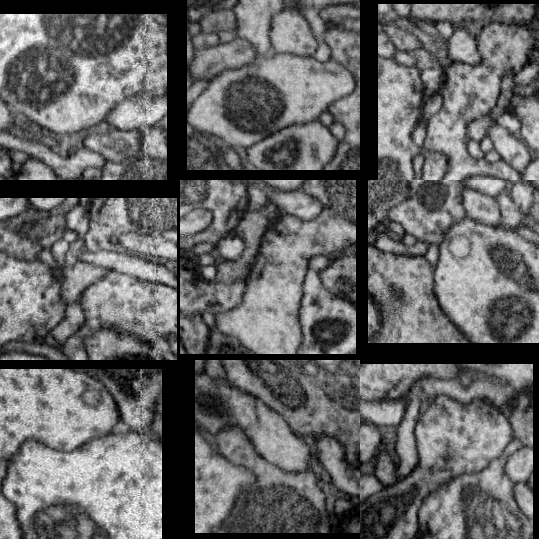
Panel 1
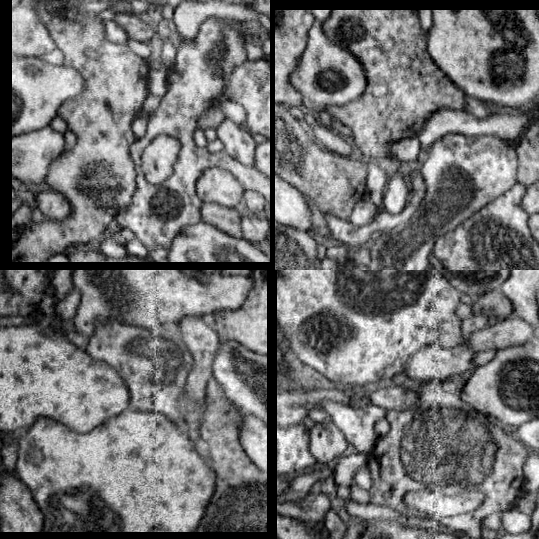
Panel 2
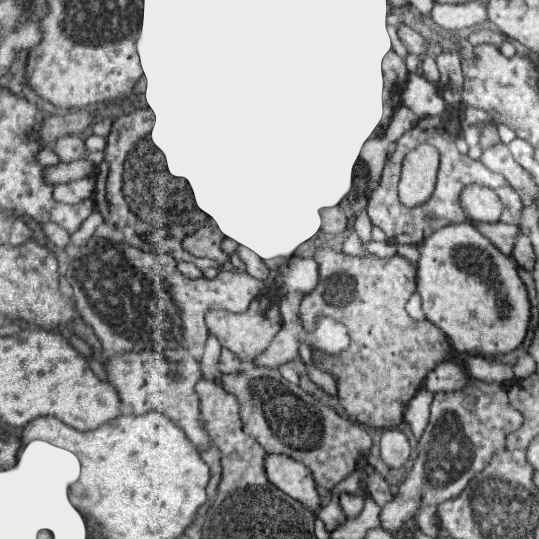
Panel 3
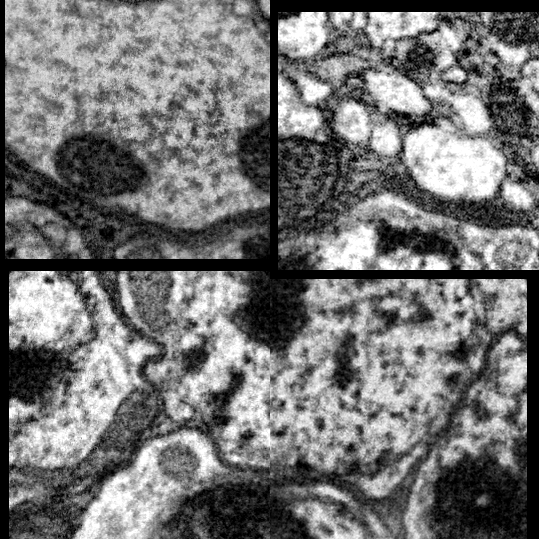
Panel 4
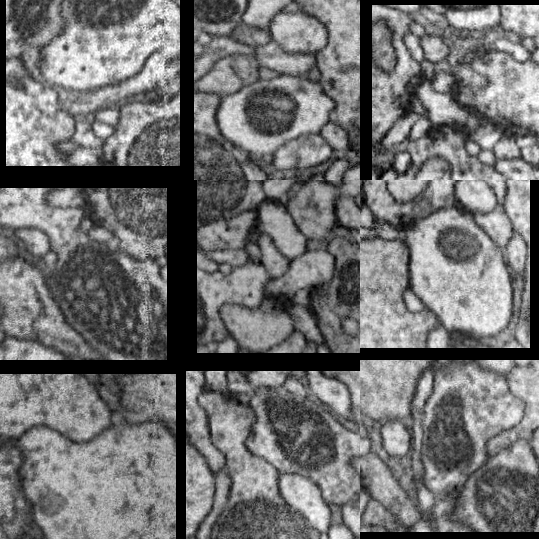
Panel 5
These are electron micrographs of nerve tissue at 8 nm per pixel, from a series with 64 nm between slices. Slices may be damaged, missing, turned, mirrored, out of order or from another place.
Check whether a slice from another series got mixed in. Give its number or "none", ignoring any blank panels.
4

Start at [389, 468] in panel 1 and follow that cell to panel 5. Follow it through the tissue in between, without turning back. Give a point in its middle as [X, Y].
[396, 440]

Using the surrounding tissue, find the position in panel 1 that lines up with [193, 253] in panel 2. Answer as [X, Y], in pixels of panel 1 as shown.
[459, 244]

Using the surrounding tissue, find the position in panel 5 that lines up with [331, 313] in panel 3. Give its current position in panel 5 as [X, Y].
[348, 306]

